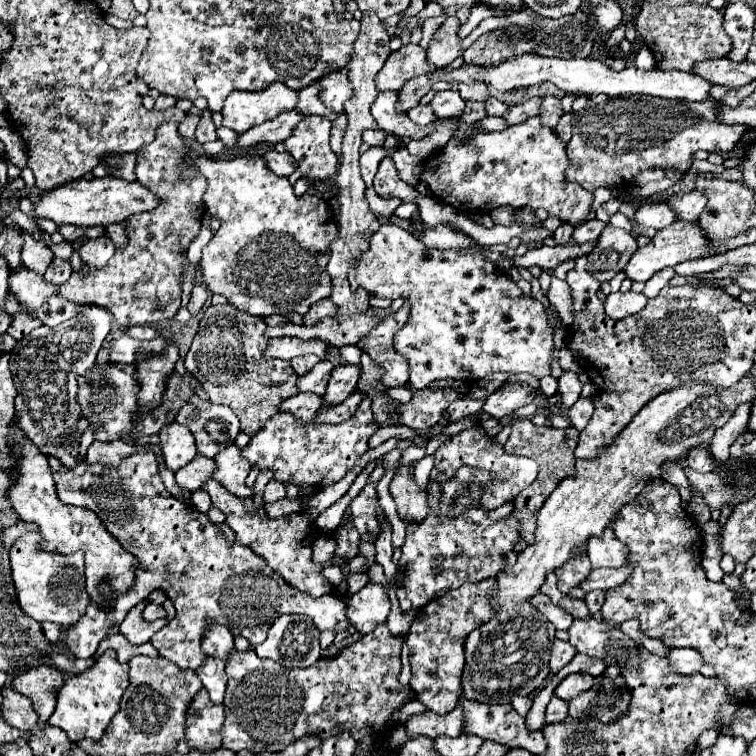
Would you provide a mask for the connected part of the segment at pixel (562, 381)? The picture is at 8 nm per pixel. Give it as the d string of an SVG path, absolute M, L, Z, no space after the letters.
M564 370L562 376L558 378L558 392L560 392L560 396L562 396L564 406L570 408L570 406L578 400L580 390L582 390L582 384L580 384L580 380L578 380L578 374L572 372L572 370Z

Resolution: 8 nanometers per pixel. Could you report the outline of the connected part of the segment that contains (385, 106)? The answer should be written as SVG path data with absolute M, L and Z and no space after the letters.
M380 92L376 102L372 104L372 116L378 122L378 126L394 136L410 136L410 138L422 138L430 132L436 130L436 126L440 126L444 120L434 120L432 124L420 128L416 126L406 112L398 112L396 110L398 104L398 94L396 92Z

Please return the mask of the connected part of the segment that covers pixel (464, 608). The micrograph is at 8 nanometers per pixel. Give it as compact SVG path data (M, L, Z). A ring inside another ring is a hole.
M482 580L482 584L464 584L462 588L450 590L438 600L426 604L412 622L408 636L408 646L412 648L410 688L416 698L436 714L446 714L458 704L458 696L462 694L460 676L464 668L464 640L474 628L492 616L492 608L488 604L492 586L496 586L496 580Z

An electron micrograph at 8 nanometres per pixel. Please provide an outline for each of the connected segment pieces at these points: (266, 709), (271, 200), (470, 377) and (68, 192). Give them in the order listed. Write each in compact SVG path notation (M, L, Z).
M386 624L376 626L374 632L364 634L358 642L340 650L334 658L320 658L308 668L284 668L274 660L262 660L256 656L254 650L248 652L234 652L234 656L226 662L228 688L224 696L226 708L226 722L222 726L222 746L240 752L250 750L252 754L260 752L280 752L294 740L306 734L318 734L322 738L334 736L342 730L348 730L354 740L362 736L386 738L386 722L396 706L410 700L412 690L398 682L400 676L400 638L394 636Z
M196 154L196 168L208 178L204 204L208 206L210 214L220 218L220 228L212 236L210 244L202 250L202 258L198 262L202 284L208 290L222 294L234 308L262 318L290 312L298 312L302 316L318 300L330 298L332 282L326 272L326 264L330 258L330 244L338 238L338 224L330 204L322 194L306 192L296 196L290 180L270 172L260 156L218 160Z
M384 224L370 240L368 252L362 254L358 268L350 270L348 280L352 288L364 288L380 298L404 296L414 300L406 328L394 336L394 348L410 360L410 386L416 390L426 388L432 380L456 378L464 382L482 380L492 372L534 374L542 378L550 374L550 352L554 348L554 330L550 328L544 306L536 298L524 298L520 288L480 252L460 254L456 250L426 248L416 236L396 224Z
M116 176L94 178L94 180L72 180L54 192L42 194L42 200L34 204L38 218L50 218L56 224L76 224L76 226L110 226L128 220L132 214L148 212L160 206L160 198L144 188L140 182L126 182Z

